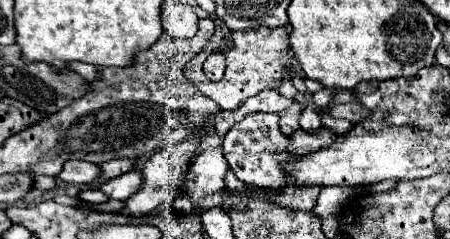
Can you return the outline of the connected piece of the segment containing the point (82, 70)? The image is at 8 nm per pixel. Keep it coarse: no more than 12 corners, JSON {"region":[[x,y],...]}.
{"region":[[74,64],[78,72],[88,82],[98,78],[98,68],[88,64]]}

